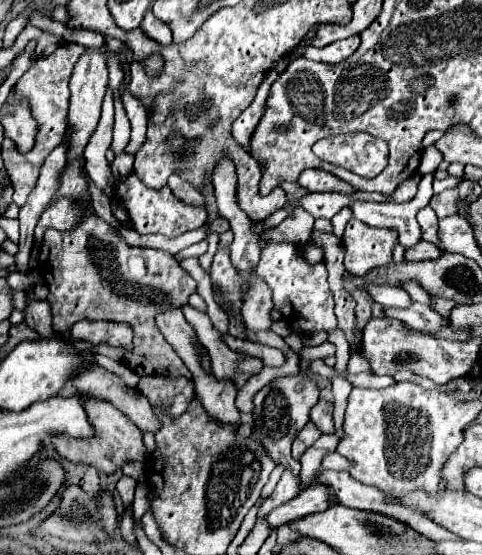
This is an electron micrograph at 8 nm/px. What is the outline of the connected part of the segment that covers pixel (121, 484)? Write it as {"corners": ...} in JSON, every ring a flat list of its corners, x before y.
{"corners":[[125,476,119,478,119,482,117,482,117,492,119,492,121,500,123,500,123,508,129,508,129,506,131,506,133,494,135,494,135,486,137,486,137,482,125,480]]}

